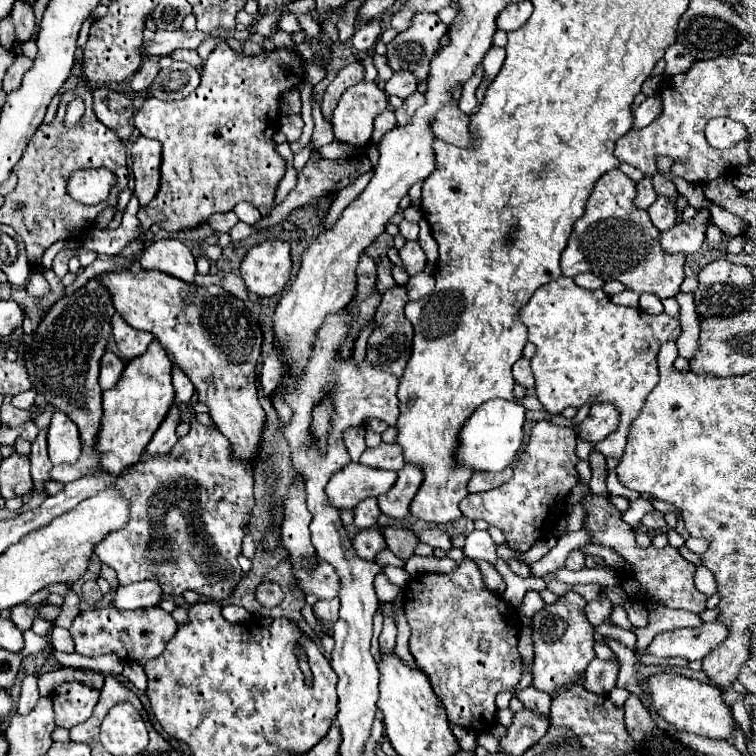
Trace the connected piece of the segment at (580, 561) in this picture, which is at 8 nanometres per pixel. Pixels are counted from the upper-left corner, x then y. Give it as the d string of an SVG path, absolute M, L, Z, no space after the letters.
M572 550L566 560L568 570L582 570L584 568L584 554L580 550Z

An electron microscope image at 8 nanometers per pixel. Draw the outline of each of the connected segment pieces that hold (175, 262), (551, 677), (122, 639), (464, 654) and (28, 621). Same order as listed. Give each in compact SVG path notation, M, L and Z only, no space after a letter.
M176 238L156 240L144 250L140 266L144 270L160 270L184 282L192 282L196 276L196 262L190 248Z
M568 592L566 596L558 598L556 604L546 604L532 622L534 622L534 668L532 668L532 688L550 694L552 698L562 690L572 686L580 680L586 672L588 664L592 662L594 654L594 626L584 616L586 600L576 594Z
M158 604L150 608L138 608L134 612L114 612L110 606L106 606L102 610L94 608L78 614L70 626L70 636L76 644L76 652L82 656L98 658L102 654L114 652L124 662L132 660L146 664L148 660L162 654L170 636L174 636L176 628L178 628L176 620L168 612L164 612Z
M464 558L452 574L424 574L418 580L410 580L410 584L406 586L404 612L412 628L410 652L418 668L430 678L434 694L440 698L448 714L448 722L452 726L462 726L474 734L488 732L496 722L496 694L512 690L522 676L520 654L516 650L518 632L522 628L518 610L506 604L500 594L490 592L482 580L478 564Z
M14 606L12 608L12 622L20 628L20 630L28 630L32 626L32 620L38 616L38 606Z

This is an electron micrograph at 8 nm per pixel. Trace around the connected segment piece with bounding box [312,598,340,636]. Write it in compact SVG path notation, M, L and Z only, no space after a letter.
M334 598L334 600L318 600L314 606L312 606L312 610L314 610L314 614L316 614L316 618L324 624L324 632L326 632L326 636L332 636L332 632L330 632L330 628L334 626L334 622L338 620L338 608L340 608L340 600L338 598Z

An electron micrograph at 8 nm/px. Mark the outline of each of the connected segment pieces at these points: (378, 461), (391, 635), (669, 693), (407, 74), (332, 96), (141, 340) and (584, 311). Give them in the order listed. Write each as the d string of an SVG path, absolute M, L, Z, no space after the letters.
M384 442L376 448L368 448L360 456L360 462L370 468L384 468L394 472L398 472L406 464L402 456L402 448L398 448L398 444L384 444Z
M384 618L384 626L380 634L380 650L394 652L394 640L396 640L396 624L392 618Z
M672 672L644 678L640 680L640 686L646 692L646 696L650 696L656 714L668 724L672 724L674 728L686 730L698 736L706 736L706 738L718 738L718 740L726 740L728 736L732 736L734 718L732 718L730 708L724 704L722 692L716 686L690 680Z
M398 70L394 72L394 76L386 82L386 94L394 94L400 98L408 98L410 94L414 94L418 88L418 78L410 72L410 70Z
M354 62L354 64L348 64L346 68L342 68L338 72L338 76L330 82L330 86L326 88L326 94L322 96L322 114L324 118L330 122L332 120L332 112L340 100L340 96L344 94L344 90L348 86L354 86L358 82L364 80L364 68L360 62Z
M118 314L112 318L110 324L112 324L112 336L116 340L116 346L122 352L122 356L128 360L144 354L148 344L154 340L150 332L140 332L140 330L130 328Z
M566 276L540 286L520 308L518 318L528 328L528 342L536 346L530 364L540 404L550 414L560 414L568 406L580 408L600 402L616 406L620 412L618 428L606 440L594 444L594 450L606 458L620 458L630 424L648 392L656 386L658 348L668 340L676 342L682 332L678 318L664 312L650 316L640 308L616 306L604 290L580 288Z

